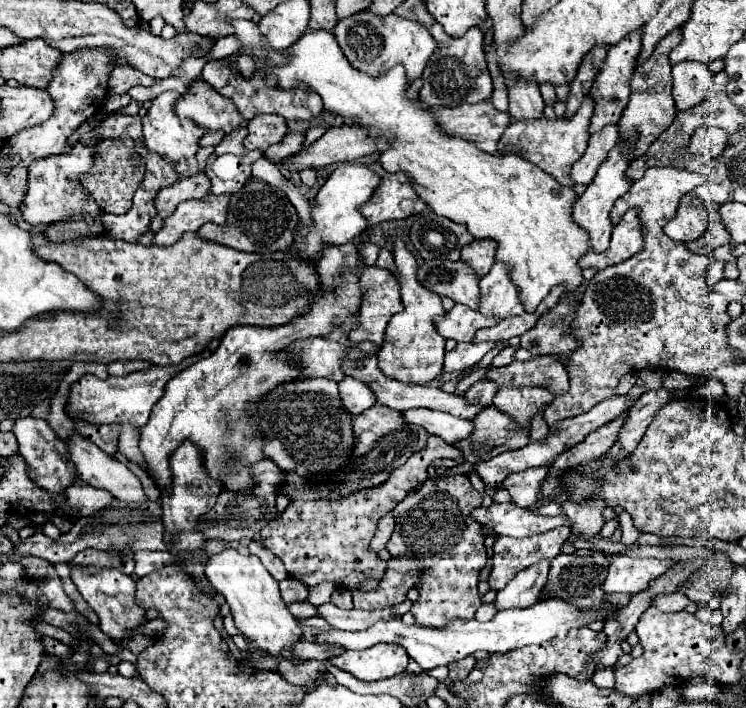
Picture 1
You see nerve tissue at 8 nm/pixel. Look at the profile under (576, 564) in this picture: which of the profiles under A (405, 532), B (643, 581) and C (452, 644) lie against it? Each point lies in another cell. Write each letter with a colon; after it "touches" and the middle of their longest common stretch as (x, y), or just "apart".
A: apart
B: touches (606, 576)
C: touches (579, 607)

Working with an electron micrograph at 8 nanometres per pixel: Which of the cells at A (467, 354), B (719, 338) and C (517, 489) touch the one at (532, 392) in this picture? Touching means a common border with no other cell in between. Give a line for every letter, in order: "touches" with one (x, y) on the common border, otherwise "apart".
A: apart
B: touches (548, 403)
C: apart

